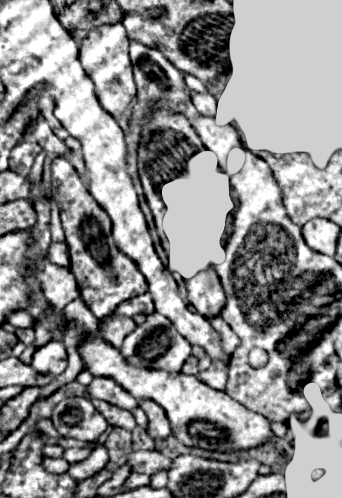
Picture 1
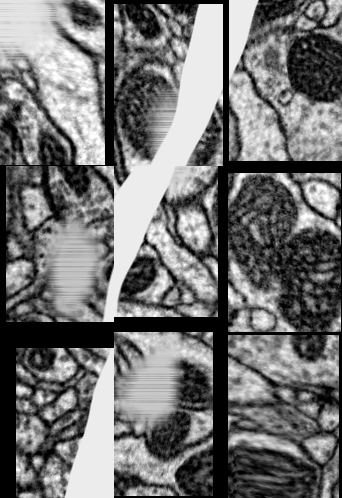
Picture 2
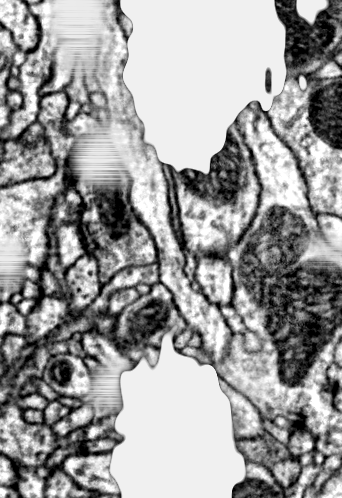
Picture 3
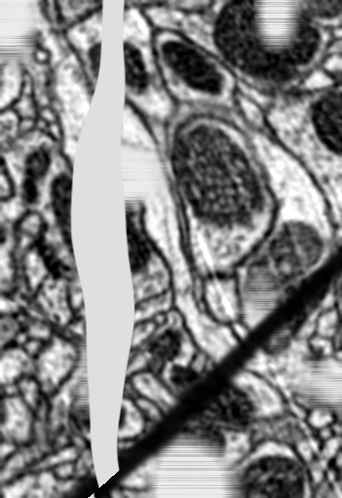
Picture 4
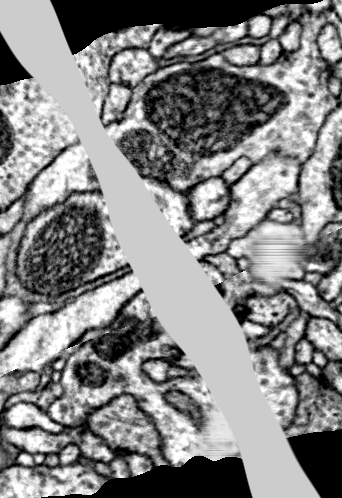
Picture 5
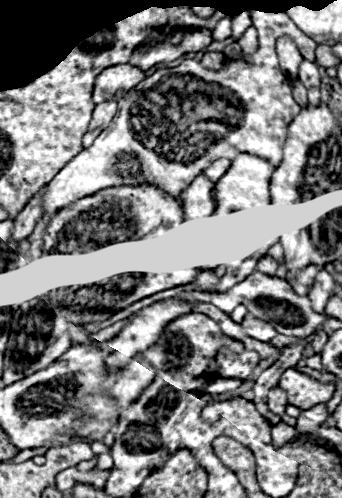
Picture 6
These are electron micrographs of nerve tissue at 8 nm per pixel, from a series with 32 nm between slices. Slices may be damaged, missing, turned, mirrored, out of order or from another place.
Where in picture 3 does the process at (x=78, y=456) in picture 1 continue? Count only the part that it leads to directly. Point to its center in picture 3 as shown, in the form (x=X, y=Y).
(x=53, y=413)

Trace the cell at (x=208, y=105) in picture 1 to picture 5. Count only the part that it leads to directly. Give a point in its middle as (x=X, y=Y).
(x=5, y=219)

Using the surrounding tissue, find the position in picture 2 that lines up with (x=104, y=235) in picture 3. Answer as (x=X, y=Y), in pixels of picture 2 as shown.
(x=69, y=193)

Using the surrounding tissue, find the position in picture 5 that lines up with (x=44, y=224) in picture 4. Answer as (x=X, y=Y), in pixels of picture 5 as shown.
(x=146, y=360)

